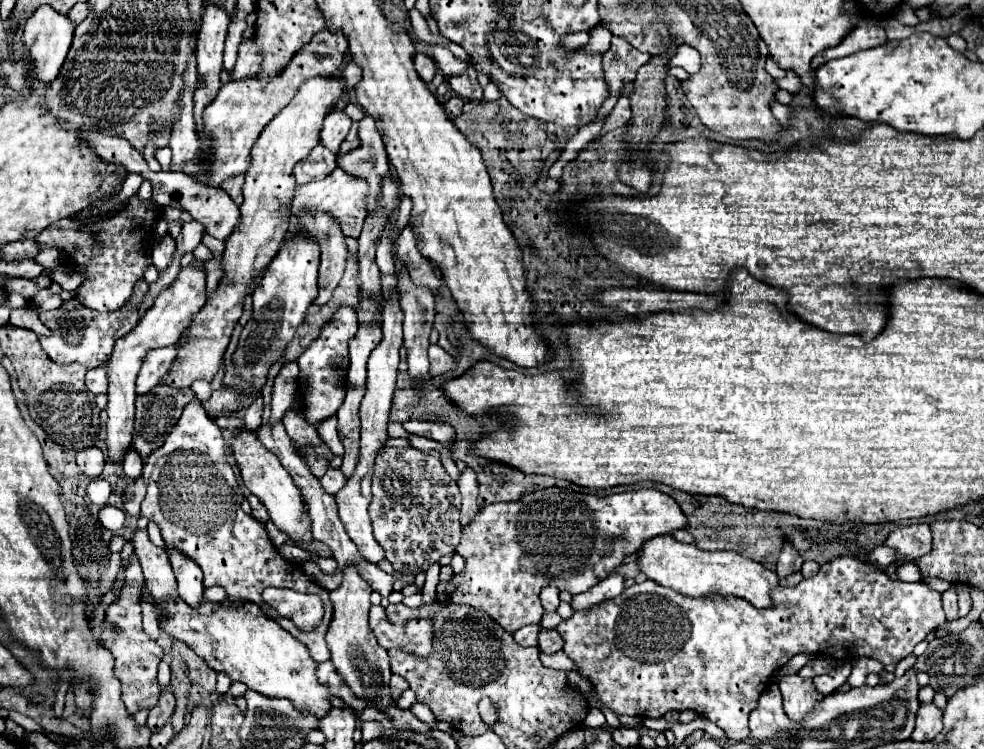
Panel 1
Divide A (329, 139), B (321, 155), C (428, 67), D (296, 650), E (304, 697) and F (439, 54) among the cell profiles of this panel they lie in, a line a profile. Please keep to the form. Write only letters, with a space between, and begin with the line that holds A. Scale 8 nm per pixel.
A
B
C
D E
F

